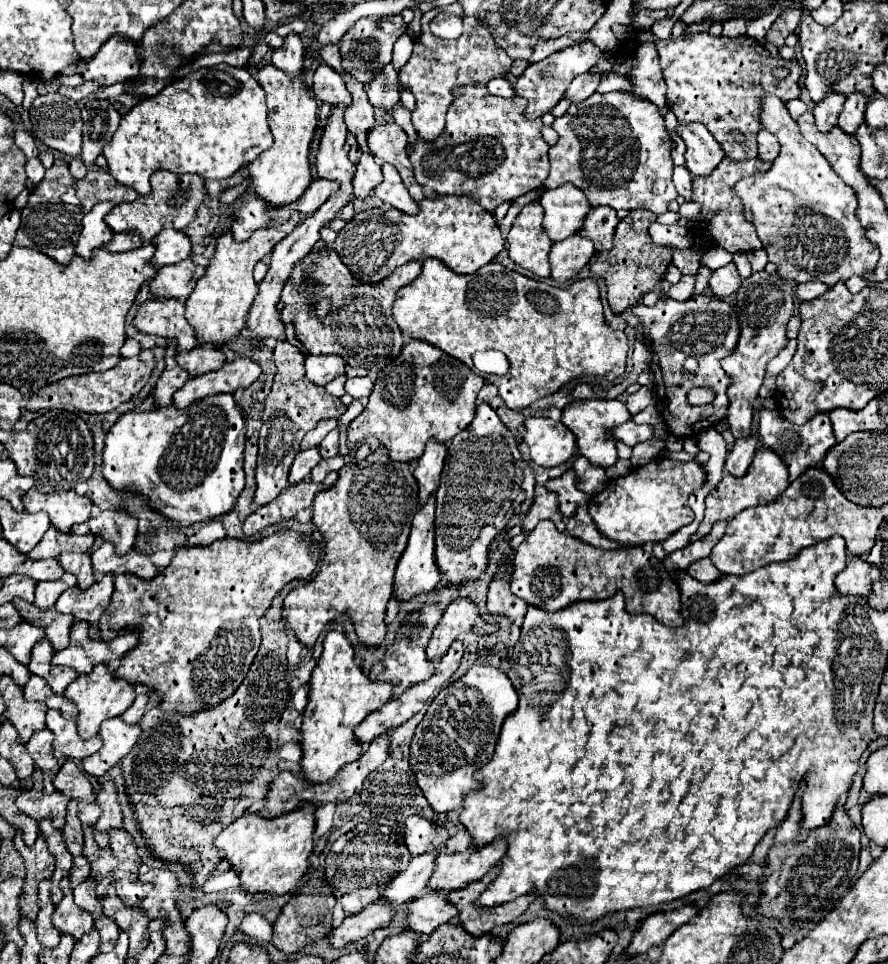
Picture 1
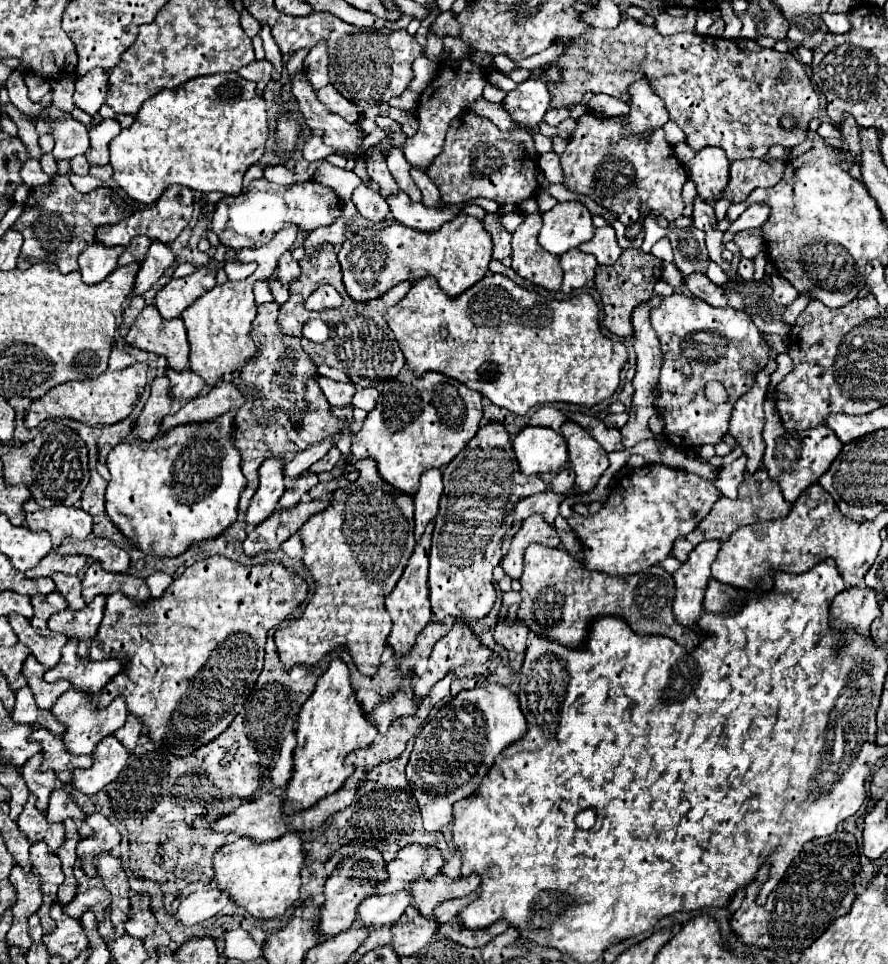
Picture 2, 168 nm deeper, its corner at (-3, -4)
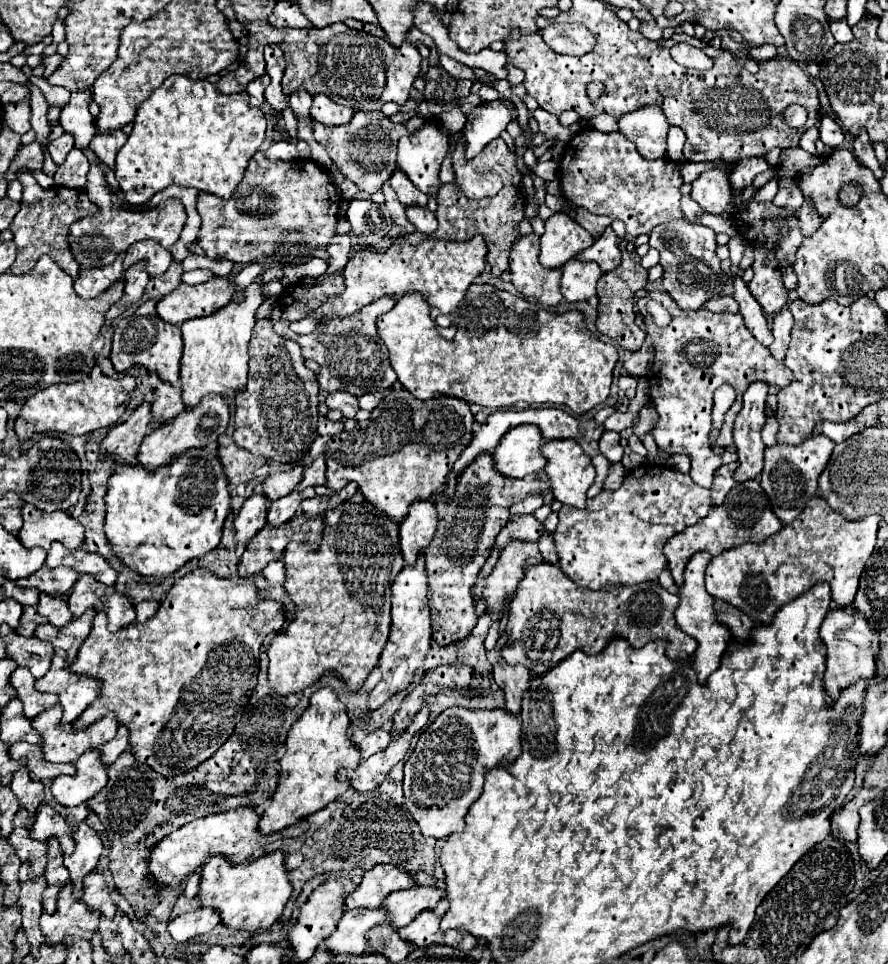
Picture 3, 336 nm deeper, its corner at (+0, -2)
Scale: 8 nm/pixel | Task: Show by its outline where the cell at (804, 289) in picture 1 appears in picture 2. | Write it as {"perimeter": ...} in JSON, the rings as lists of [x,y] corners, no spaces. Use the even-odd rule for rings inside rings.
{"perimeter":[[[801,293],[801,295],[797,295],[797,299],[787,307],[787,311],[783,313],[783,321],[785,323],[789,323],[789,325],[793,325],[795,323],[795,319],[801,315],[801,311],[807,307],[807,303],[809,301],[813,301],[813,297],[809,297],[809,295],[805,295],[805,293]]]}

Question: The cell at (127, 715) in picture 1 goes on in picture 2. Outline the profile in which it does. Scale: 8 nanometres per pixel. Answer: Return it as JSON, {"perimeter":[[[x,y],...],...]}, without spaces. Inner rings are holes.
{"perimeter":[[[129,713],[127,723],[115,733],[115,737],[119,737],[119,741],[123,741],[123,745],[127,745],[127,749],[133,751],[135,745],[137,745],[137,739],[141,735],[141,729],[143,729],[143,725],[141,725],[139,717],[133,715],[133,713]]]}

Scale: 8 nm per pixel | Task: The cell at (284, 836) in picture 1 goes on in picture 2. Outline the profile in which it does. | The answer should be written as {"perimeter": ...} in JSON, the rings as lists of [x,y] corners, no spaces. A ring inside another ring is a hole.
{"perimeter":[[[289,831],[279,839],[257,843],[251,837],[239,837],[237,841],[219,847],[213,857],[215,879],[221,891],[227,891],[231,899],[241,905],[249,915],[257,919],[281,917],[287,907],[299,899],[301,867],[305,861],[303,839],[299,831]]]}

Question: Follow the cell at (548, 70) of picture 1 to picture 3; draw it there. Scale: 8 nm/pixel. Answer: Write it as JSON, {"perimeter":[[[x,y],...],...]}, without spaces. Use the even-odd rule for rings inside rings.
{"perimeter":[[[498,99],[490,103],[478,105],[466,121],[464,127],[464,145],[466,145],[466,159],[474,159],[490,141],[494,141],[500,131],[516,115],[516,107],[508,99]]]}

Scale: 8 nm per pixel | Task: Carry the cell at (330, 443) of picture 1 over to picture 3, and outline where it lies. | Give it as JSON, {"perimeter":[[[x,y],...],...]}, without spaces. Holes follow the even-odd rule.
{"perimeter":[[[320,457],[304,471],[304,479],[296,487],[296,491],[304,491],[310,485],[316,487],[316,485],[324,485],[324,483],[326,483],[326,463],[324,463],[324,457]]]}

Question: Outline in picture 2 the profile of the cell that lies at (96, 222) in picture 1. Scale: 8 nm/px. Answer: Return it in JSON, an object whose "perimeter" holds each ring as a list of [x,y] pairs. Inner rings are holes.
{"perimeter":[[[93,241],[87,245],[79,255],[79,271],[83,275],[83,281],[89,285],[95,285],[97,281],[103,281],[115,267],[117,257],[123,253],[125,247],[107,247],[99,241]]]}

